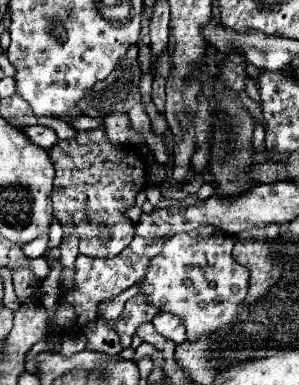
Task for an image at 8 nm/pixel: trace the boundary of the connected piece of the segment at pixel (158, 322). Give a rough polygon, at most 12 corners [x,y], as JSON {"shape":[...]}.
{"shape":[[158,313],[154,329],[176,345],[186,341],[182,323],[174,315]]}

